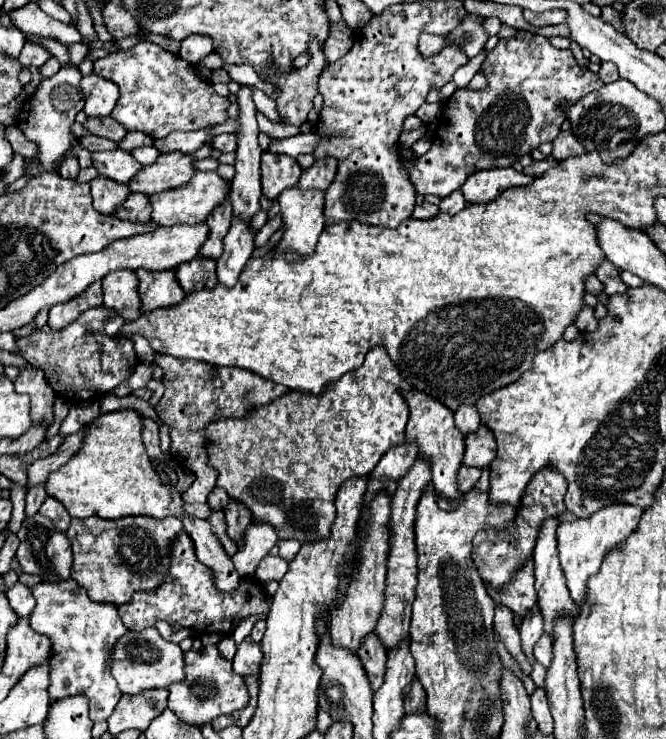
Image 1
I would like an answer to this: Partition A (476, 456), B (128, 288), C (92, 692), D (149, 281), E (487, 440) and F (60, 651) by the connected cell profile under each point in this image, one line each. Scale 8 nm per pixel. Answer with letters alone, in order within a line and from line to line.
A E
B
C F
D

